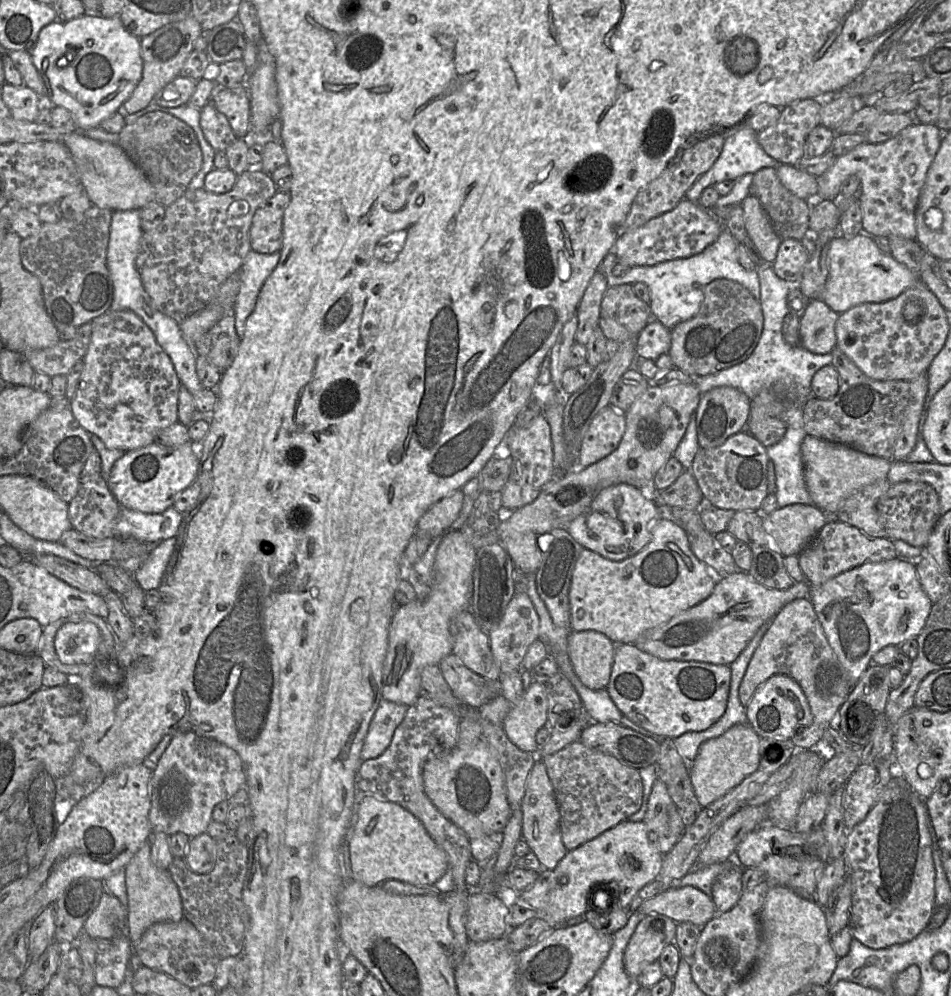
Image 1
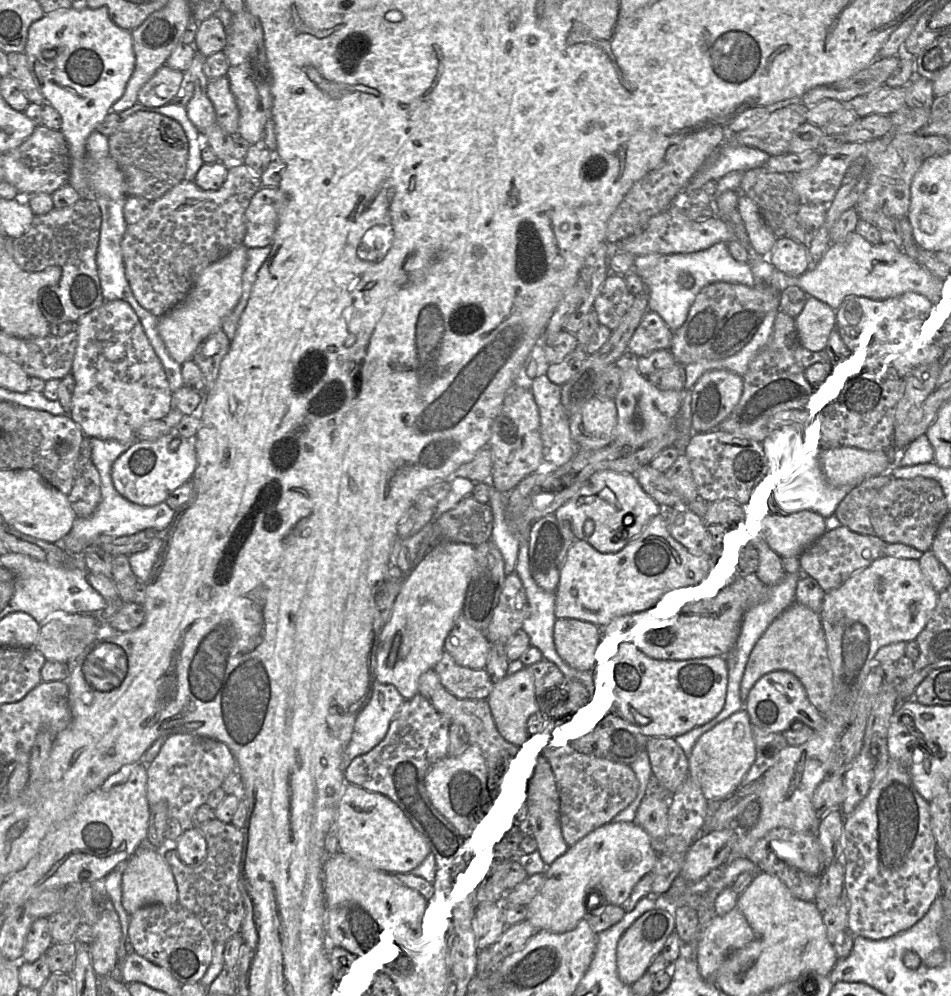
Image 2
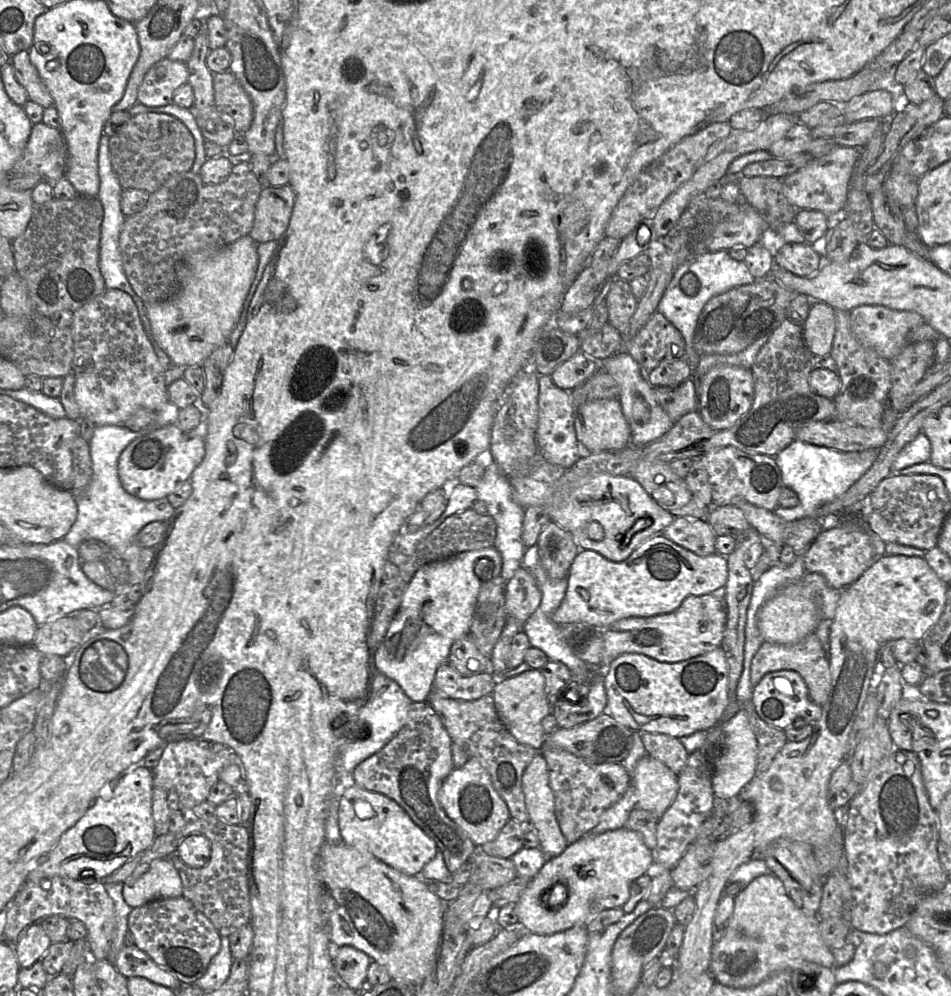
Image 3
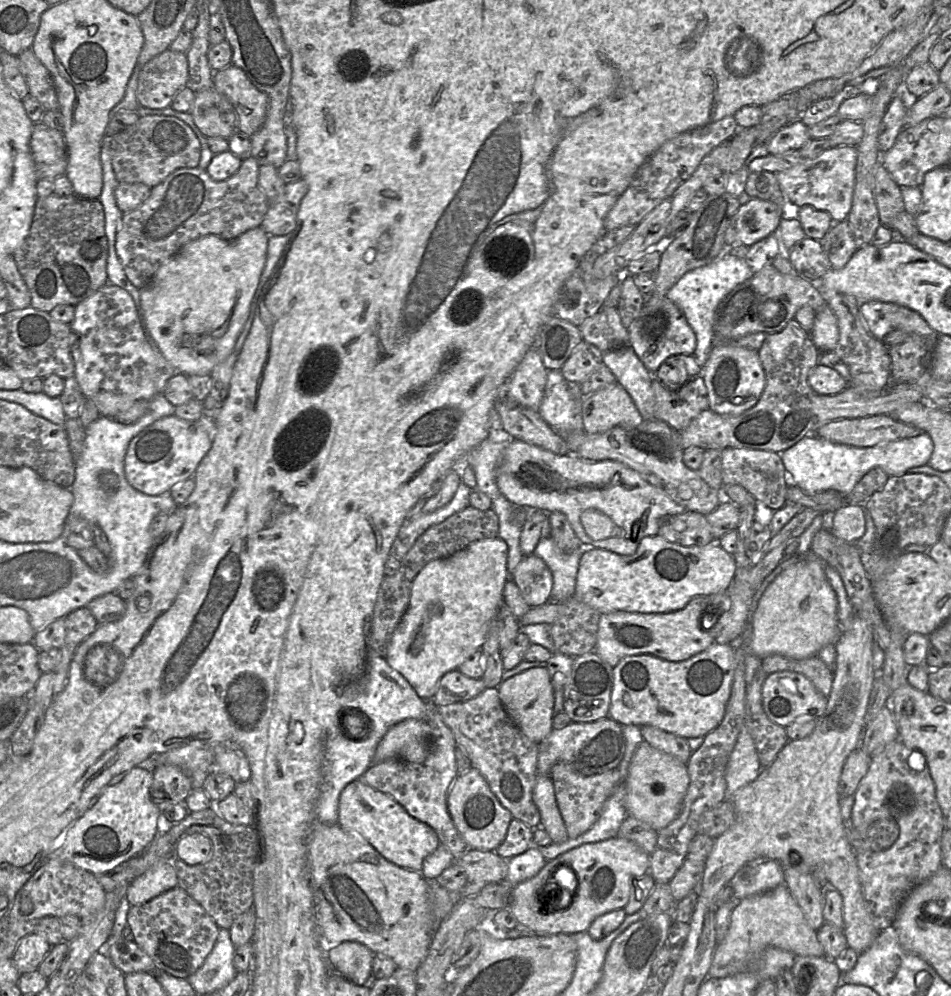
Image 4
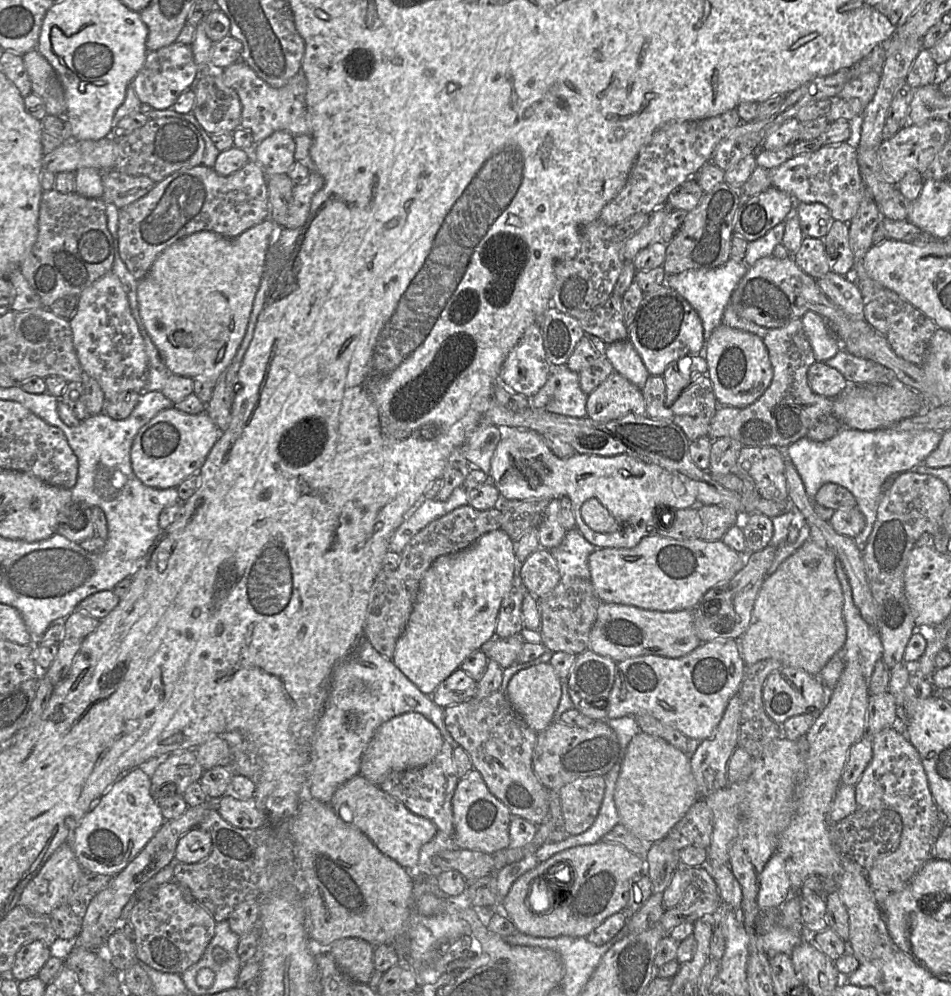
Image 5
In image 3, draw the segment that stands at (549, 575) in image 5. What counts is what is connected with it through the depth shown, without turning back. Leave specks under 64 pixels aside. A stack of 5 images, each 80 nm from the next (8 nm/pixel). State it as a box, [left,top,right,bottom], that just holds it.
[505,566,542,624]

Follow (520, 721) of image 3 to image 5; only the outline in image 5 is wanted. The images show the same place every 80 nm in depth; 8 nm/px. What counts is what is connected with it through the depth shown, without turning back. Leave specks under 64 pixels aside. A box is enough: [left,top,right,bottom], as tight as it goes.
[505,662,562,733]

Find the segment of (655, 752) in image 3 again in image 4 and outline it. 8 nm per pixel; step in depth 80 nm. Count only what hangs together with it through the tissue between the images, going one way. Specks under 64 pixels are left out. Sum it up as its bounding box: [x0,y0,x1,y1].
[639,725,692,764]

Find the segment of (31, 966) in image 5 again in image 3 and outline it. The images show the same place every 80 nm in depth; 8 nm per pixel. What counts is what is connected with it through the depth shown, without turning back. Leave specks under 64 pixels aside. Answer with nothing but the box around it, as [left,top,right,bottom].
[14,923,51,968]

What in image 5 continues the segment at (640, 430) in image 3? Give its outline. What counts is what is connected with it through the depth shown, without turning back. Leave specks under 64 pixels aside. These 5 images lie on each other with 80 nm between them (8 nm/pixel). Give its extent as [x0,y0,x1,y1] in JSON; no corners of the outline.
[605,338,650,389]

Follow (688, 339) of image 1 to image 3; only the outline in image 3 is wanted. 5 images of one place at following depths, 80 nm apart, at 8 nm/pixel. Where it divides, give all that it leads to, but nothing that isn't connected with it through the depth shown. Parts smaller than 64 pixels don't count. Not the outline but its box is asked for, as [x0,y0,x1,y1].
[694,277,797,356]

